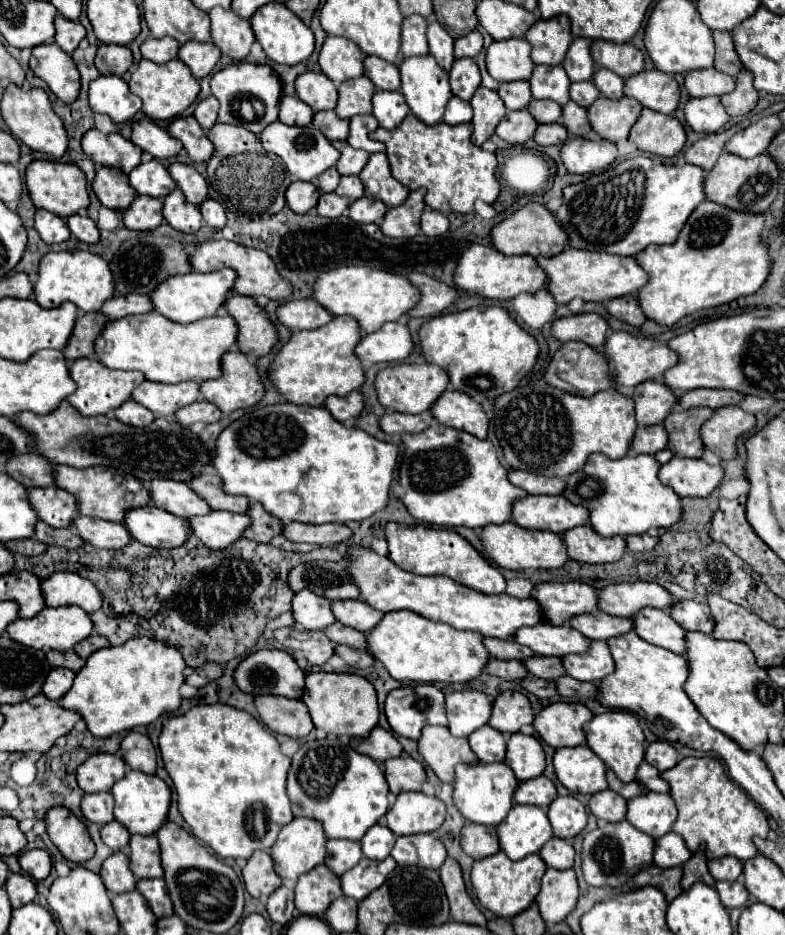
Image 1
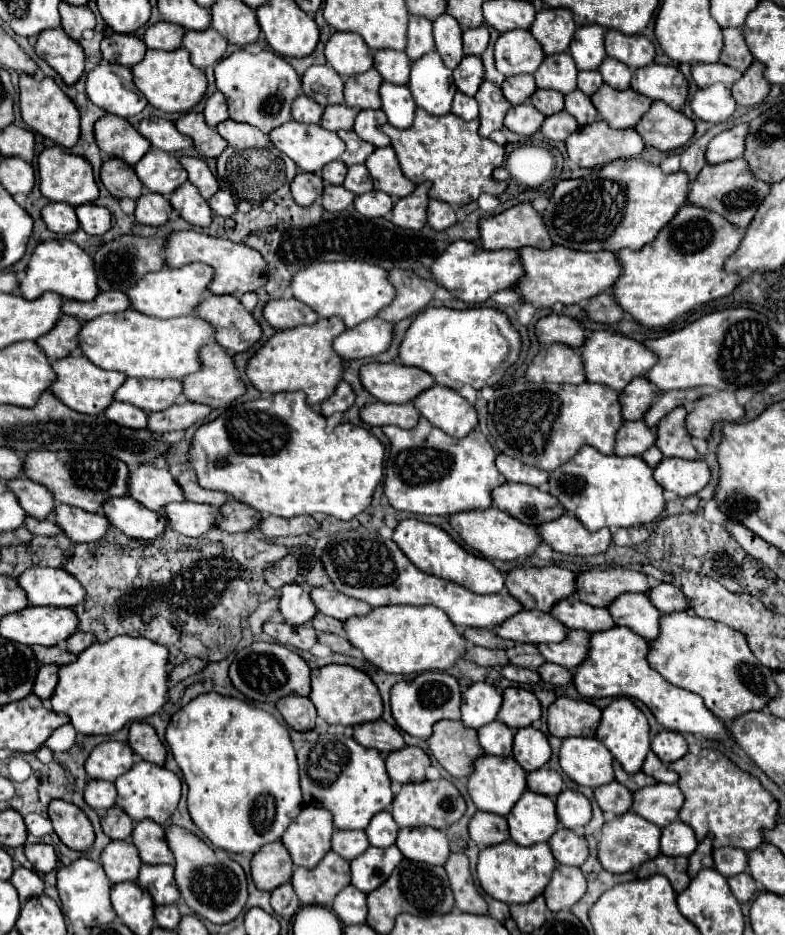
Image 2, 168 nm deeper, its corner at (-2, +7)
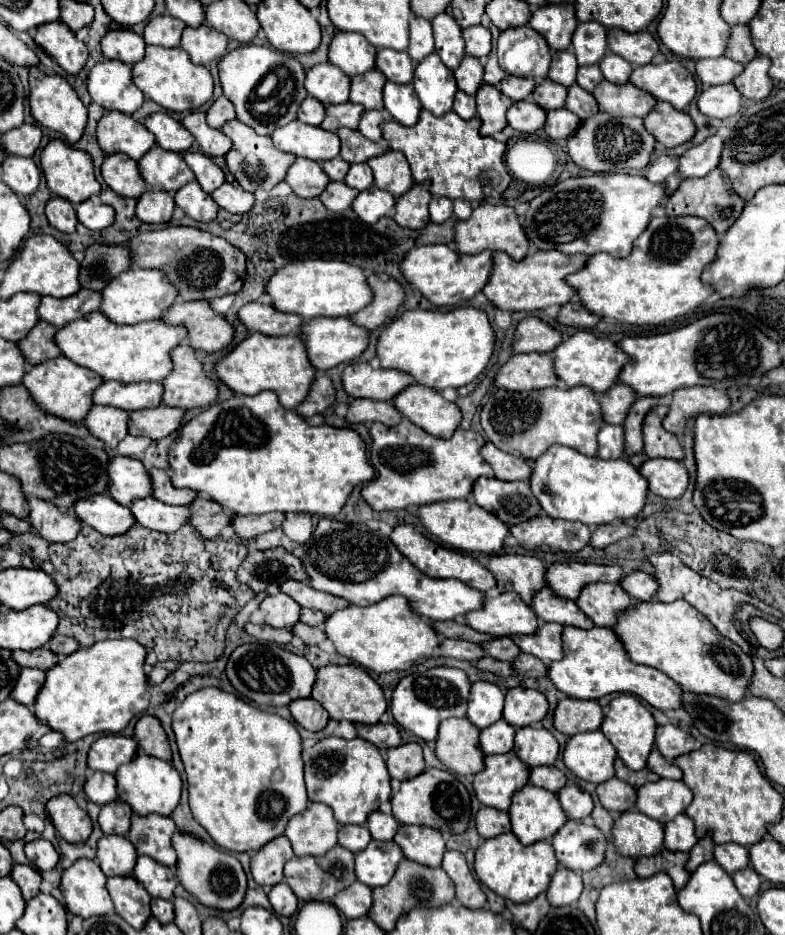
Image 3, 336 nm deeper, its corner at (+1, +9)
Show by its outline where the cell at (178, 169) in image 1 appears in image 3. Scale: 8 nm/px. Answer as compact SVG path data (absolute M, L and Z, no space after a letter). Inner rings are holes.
M186 152L184 160L192 168L192 172L196 174L198 184L202 186L202 190L206 194L210 194L220 184L224 184L224 172L222 172L222 168L216 166L212 162L212 158L208 158L206 154L202 154L202 152Z

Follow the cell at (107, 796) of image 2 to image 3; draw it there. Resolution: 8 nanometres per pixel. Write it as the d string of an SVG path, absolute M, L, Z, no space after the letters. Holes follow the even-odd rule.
M92 772L84 784L84 792L94 804L108 804L116 800L116 778L108 772Z

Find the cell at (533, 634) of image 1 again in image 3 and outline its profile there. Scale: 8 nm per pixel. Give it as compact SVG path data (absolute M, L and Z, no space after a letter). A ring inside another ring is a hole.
M504 592L500 596L484 596L484 604L468 612L466 624L478 632L486 632L490 636L510 636L512 630L526 630L524 634L530 634L528 630L538 628L536 614L520 600L520 596L512 592Z

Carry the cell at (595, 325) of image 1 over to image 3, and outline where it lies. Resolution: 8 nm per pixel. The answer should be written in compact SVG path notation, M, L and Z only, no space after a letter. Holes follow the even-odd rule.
M530 316L530 318L522 318L516 324L512 350L514 354L520 354L520 352L546 354L546 352L552 352L558 342L562 342L562 334L558 330Z

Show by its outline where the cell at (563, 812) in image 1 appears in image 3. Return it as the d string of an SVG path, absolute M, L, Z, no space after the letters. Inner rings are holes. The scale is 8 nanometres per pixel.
M566 784L558 792L558 800L570 820L584 820L590 816L592 808L594 808L590 794L580 790L576 784Z

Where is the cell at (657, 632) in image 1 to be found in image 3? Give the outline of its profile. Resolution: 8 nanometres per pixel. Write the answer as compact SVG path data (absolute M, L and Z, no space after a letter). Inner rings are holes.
M592 582L580 590L576 598L576 606L596 624L610 626L614 624L618 612L630 606L630 596L618 584Z

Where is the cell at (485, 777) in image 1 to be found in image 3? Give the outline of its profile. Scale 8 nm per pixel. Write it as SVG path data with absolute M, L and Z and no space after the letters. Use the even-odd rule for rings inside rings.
M514 754L486 756L486 768L474 778L476 798L484 806L508 810L512 796L528 784L530 768Z

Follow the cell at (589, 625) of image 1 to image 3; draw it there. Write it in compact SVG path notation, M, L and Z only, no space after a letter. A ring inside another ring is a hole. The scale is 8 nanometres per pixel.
M542 588L540 592L536 592L530 608L544 622L556 622L562 626L576 626L586 630L594 628L592 620L588 620L588 616L584 616L584 612L580 612L580 608L576 608L572 600L556 596L550 588Z

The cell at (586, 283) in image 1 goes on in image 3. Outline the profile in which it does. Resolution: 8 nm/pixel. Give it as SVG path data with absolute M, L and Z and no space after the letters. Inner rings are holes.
M504 252L492 254L492 274L482 290L482 294L498 308L498 310L512 310L512 312L534 312L548 306L562 306L572 300L576 294L564 284L564 276L580 270L588 256L570 256L564 252L530 252L524 260L516 262Z

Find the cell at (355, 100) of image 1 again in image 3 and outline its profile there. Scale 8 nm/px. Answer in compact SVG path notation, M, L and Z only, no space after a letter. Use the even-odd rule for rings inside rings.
M368 70L364 76L358 76L352 80L352 90L350 90L350 102L362 104L366 110L382 110L382 88L386 84L386 78L382 72Z

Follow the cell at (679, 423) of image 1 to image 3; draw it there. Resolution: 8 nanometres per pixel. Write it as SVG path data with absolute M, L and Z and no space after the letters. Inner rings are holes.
M656 406L652 408L646 418L644 418L644 426L642 426L642 436L644 436L644 454L648 458L672 458L672 460L682 460L684 458L684 450L680 446L680 442L676 440L674 434L664 432L660 420L664 418L664 414L668 412L668 406Z

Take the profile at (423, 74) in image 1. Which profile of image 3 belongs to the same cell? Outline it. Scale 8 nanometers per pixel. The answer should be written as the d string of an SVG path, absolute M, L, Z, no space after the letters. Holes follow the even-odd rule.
M432 52L416 66L414 90L428 112L442 116L452 110L452 102L458 86L452 70L444 66L444 62L436 52Z

